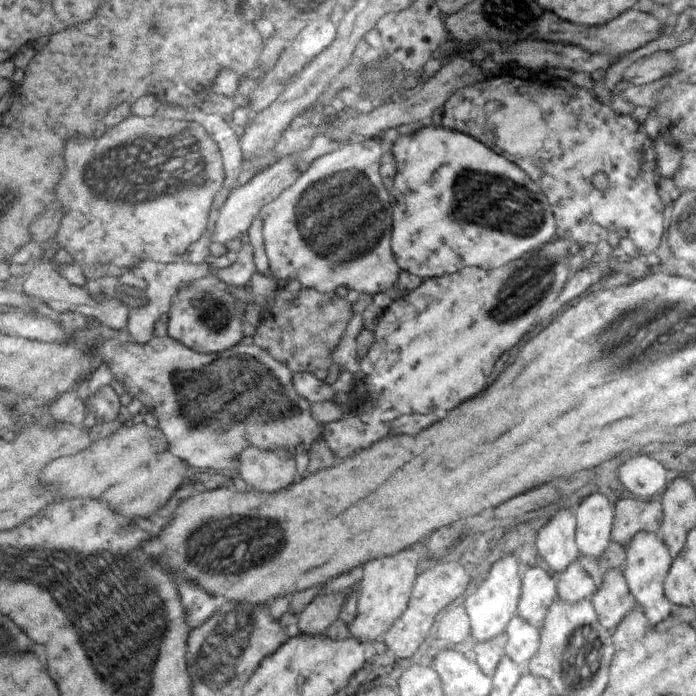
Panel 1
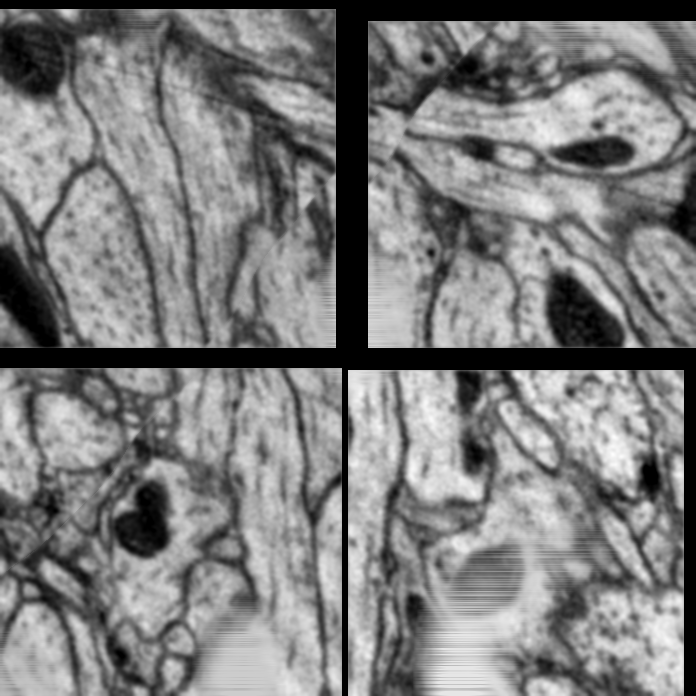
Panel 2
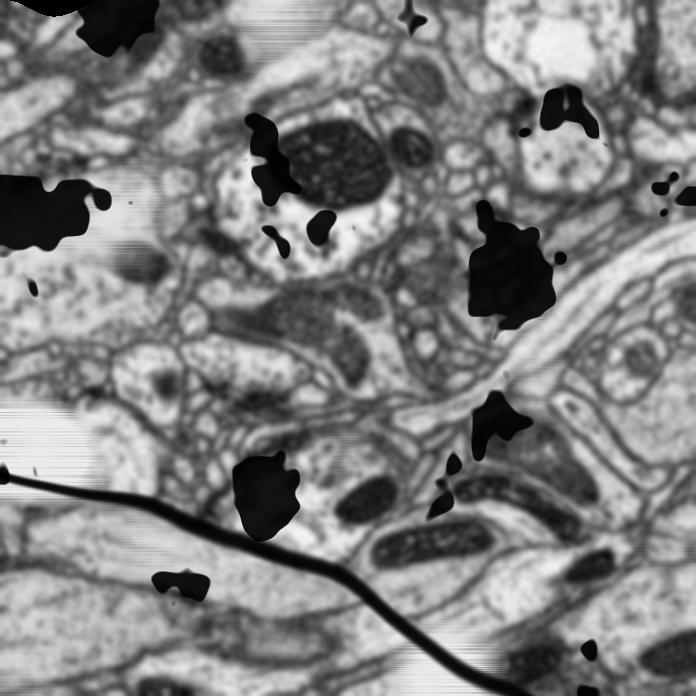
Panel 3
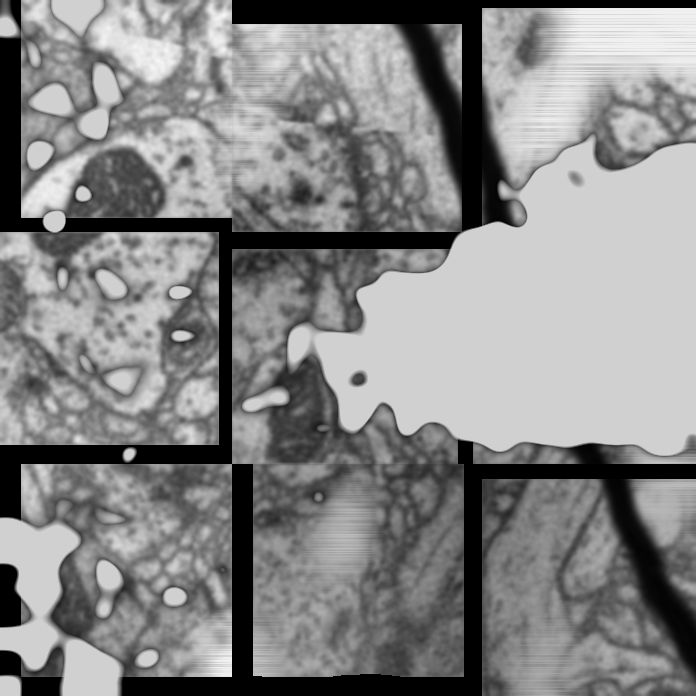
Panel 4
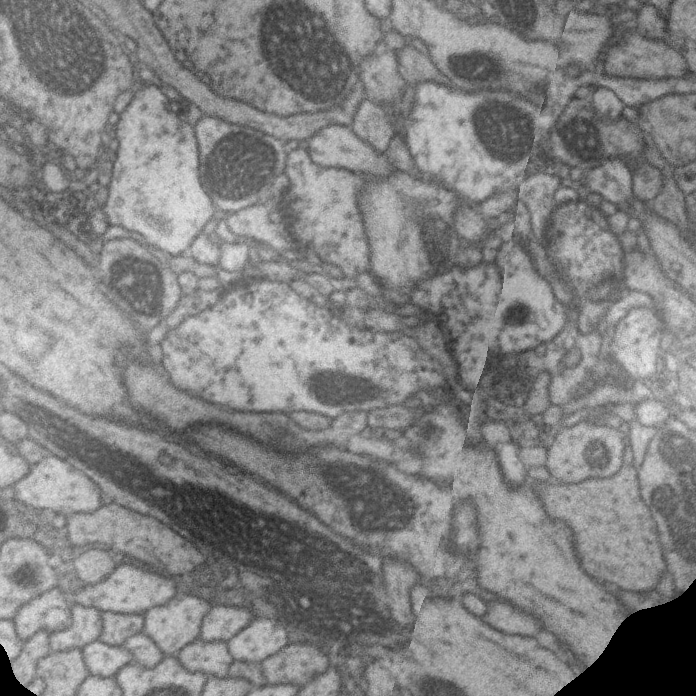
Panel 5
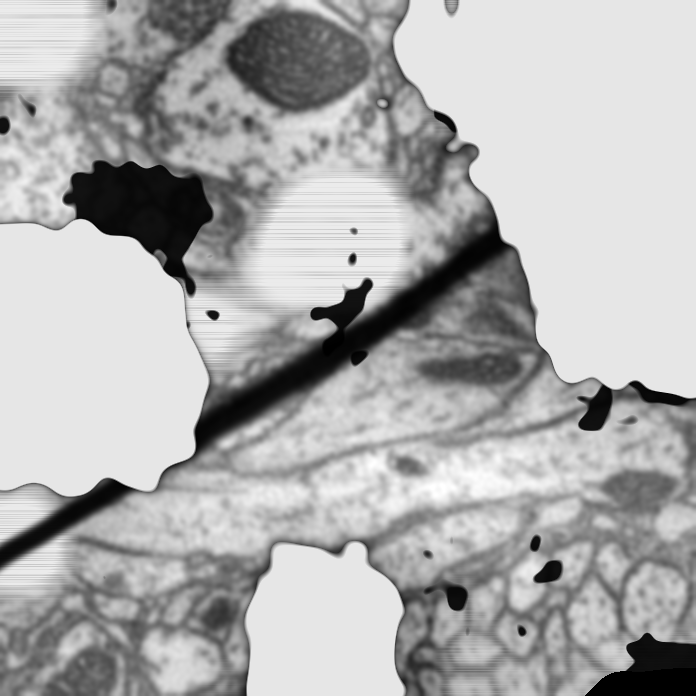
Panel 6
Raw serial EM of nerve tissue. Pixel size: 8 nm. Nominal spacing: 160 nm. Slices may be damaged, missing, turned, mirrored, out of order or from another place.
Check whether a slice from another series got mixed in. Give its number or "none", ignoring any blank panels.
2

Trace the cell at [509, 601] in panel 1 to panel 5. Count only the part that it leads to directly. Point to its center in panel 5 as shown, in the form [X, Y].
[129, 589]

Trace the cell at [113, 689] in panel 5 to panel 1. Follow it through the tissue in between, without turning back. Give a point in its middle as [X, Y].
[530, 692]

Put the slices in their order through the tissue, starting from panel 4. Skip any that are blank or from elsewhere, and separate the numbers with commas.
4, 6, 3, 5, 1

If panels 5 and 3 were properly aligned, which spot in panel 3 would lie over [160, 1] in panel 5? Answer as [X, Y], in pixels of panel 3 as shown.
[1, 325]

